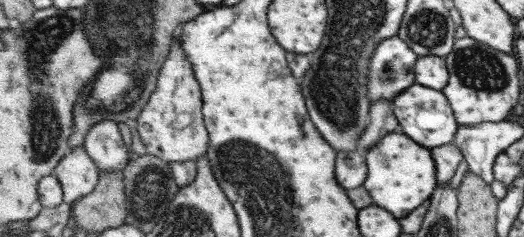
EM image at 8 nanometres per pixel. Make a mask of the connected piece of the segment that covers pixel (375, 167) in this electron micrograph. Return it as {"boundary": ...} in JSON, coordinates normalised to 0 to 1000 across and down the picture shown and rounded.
{"boundary":[[[744,561],[729,578],[702,646],[702,755],[695,789],[706,806],[718,865],[740,882],[756,911],[756,924],[771,924],[790,882],[805,869],[805,857],[838,789],[834,759],[834,696],[824,671],[821,624],[805,620],[784,578],[767,561]]]}

